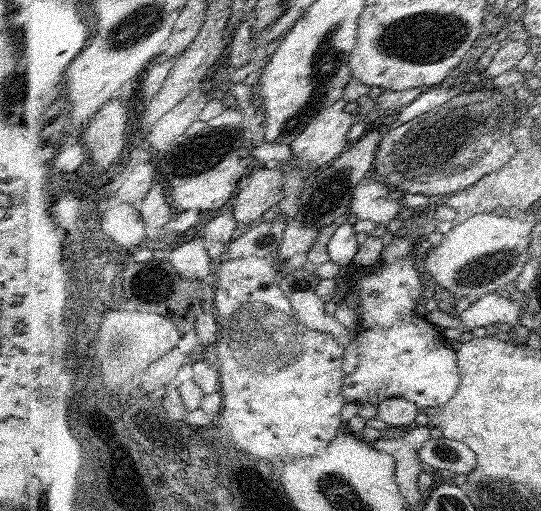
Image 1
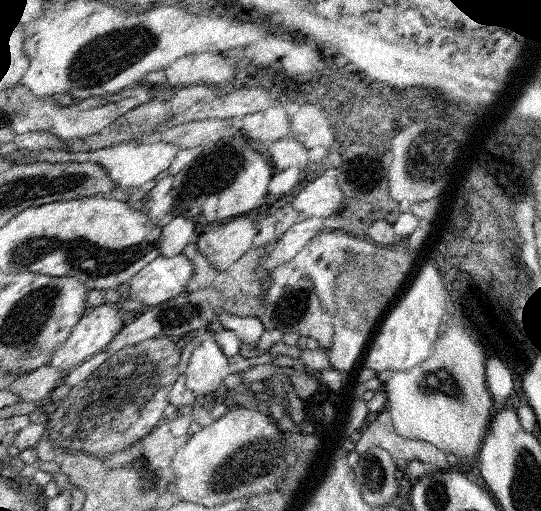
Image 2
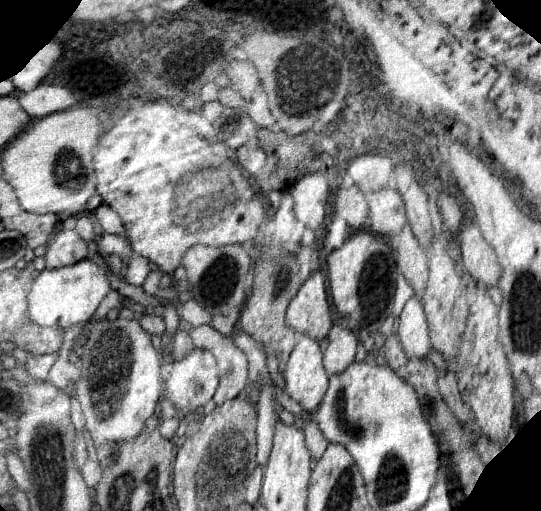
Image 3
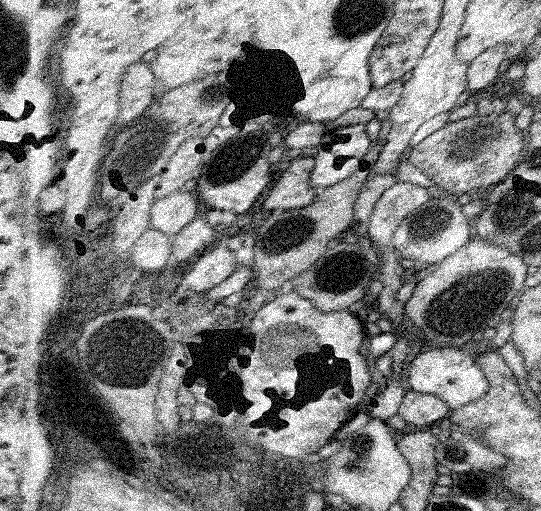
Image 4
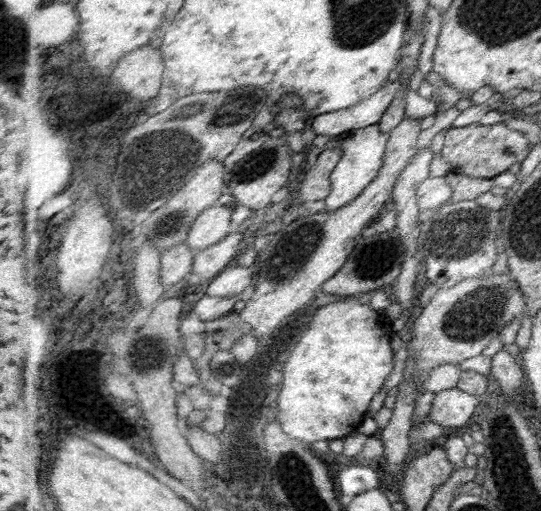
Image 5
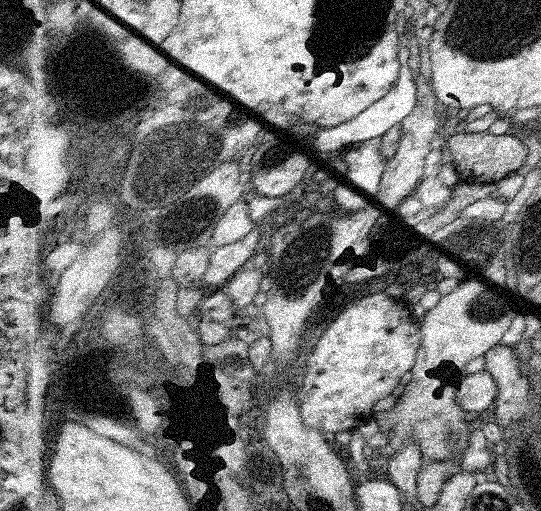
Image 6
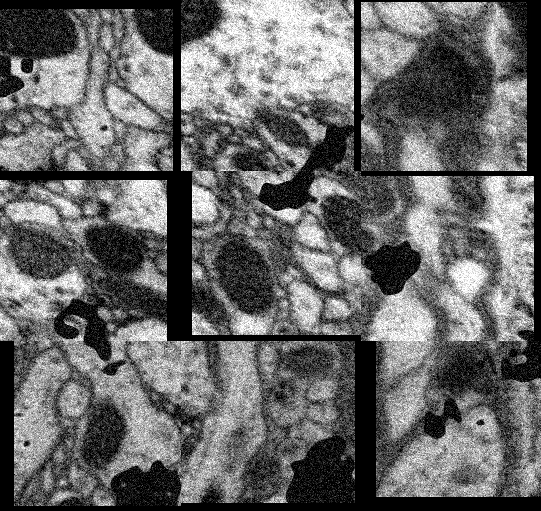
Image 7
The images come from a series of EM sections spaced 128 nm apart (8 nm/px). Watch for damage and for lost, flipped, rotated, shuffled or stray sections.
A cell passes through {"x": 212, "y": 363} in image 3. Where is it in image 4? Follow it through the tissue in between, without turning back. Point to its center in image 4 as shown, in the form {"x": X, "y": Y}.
{"x": 439, "y": 229}

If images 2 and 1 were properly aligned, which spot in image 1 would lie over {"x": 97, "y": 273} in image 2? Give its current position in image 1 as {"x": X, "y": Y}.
{"x": 342, "y": 84}

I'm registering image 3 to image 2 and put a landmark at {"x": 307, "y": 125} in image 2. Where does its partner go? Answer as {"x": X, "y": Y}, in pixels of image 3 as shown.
{"x": 386, "y": 174}

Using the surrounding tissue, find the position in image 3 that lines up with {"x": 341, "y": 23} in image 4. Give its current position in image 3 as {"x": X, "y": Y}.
{"x": 391, "y": 467}

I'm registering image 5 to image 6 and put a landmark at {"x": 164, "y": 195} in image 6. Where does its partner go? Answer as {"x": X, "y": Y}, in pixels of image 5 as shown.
{"x": 158, "y": 203}

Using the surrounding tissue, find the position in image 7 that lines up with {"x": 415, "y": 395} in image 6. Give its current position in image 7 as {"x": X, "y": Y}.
{"x": 146, "y": 399}

